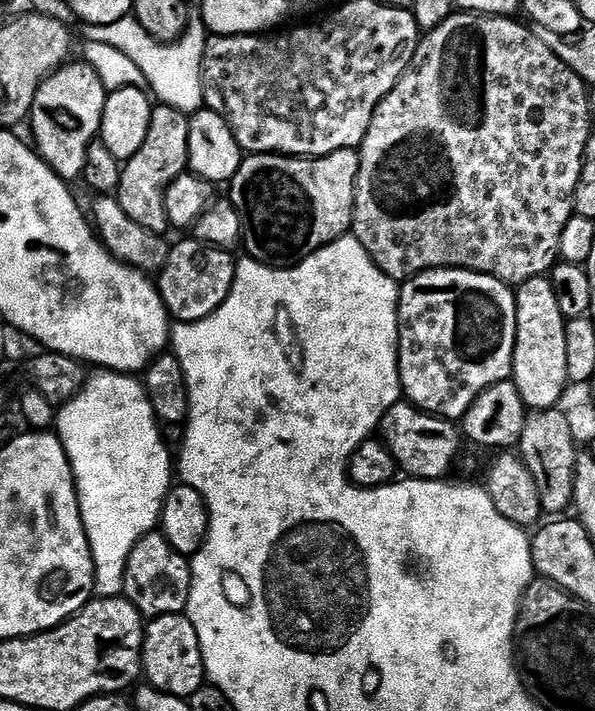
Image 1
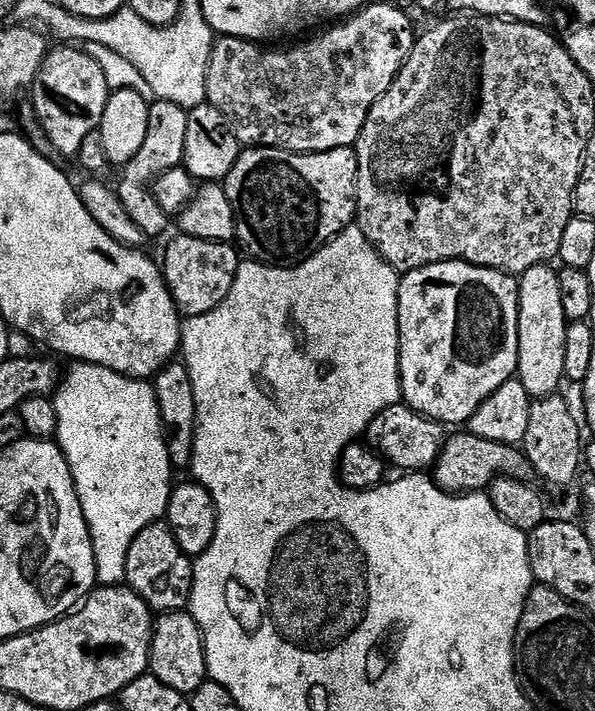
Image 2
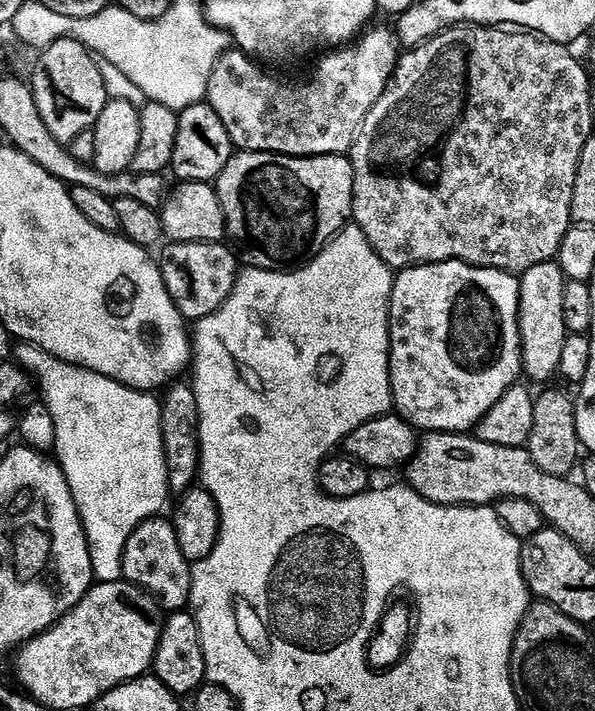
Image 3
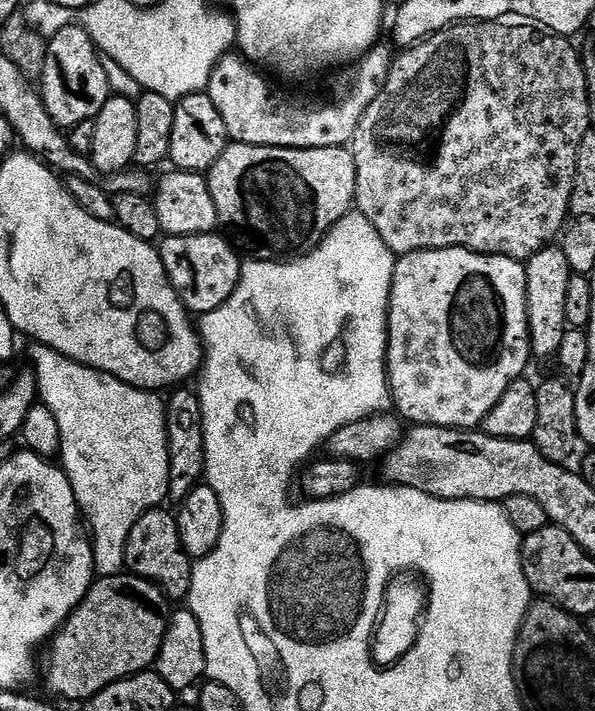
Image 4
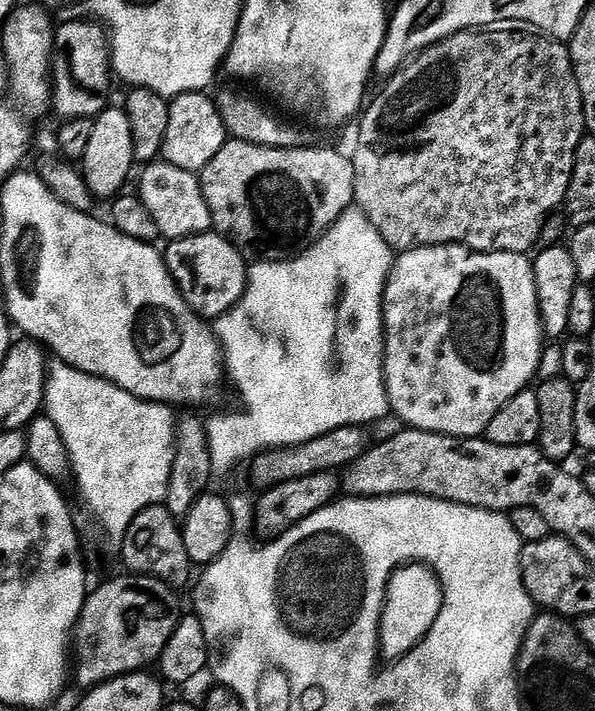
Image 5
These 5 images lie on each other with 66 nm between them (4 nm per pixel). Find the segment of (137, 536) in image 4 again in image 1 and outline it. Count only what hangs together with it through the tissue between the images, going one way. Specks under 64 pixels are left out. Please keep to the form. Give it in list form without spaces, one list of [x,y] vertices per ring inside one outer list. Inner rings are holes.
[[[147,532],[134,546],[126,562],[123,596],[139,610],[145,618],[181,614],[188,607],[190,586],[192,585],[192,565],[189,557],[183,556],[174,546],[170,546],[163,532]]]

